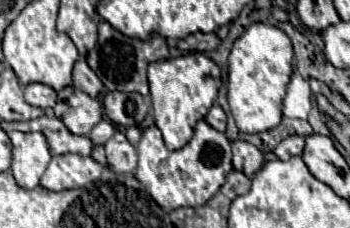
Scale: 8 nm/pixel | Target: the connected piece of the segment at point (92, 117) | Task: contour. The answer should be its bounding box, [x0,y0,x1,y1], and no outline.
[54,87,102,135]

